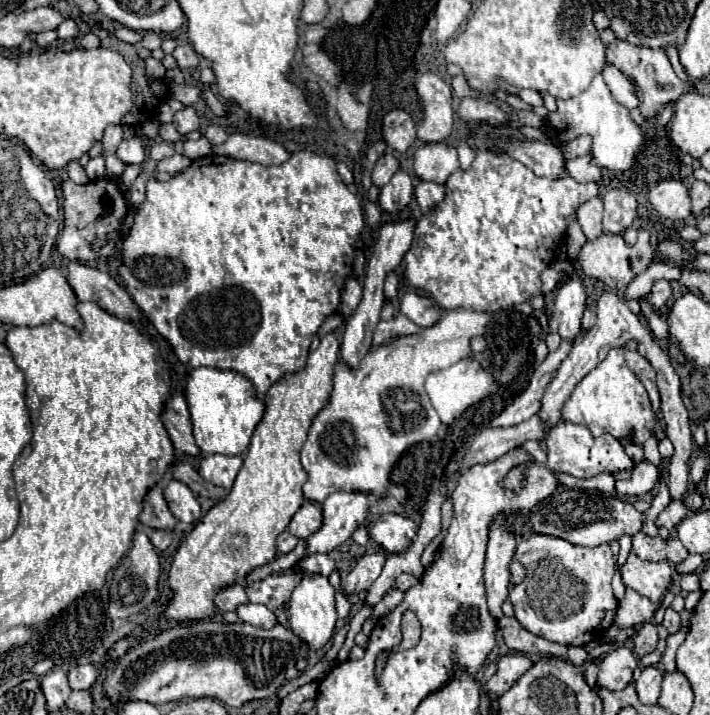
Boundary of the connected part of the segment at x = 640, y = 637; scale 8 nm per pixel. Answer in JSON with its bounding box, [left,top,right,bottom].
[634,622,658,658]

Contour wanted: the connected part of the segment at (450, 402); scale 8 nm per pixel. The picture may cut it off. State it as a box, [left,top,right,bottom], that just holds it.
[426,358,496,424]

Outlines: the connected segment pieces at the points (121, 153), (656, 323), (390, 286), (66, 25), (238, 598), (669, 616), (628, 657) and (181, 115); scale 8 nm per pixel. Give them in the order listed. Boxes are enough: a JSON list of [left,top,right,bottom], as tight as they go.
[[116,136,146,164],[642,302,670,340],[384,272,400,300],[56,18,80,42],[214,584,248,612],[662,608,680,634],[598,646,636,690],[172,106,200,134]]

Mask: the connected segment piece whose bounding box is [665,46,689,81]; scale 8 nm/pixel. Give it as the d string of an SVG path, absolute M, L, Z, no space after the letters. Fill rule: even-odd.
M668 46L668 48L665 48L665 53L668 56L668 59L670 60L670 63L677 74L677 76L682 81L688 81L689 78L685 72L684 67L681 65L678 57L678 50L673 46Z

